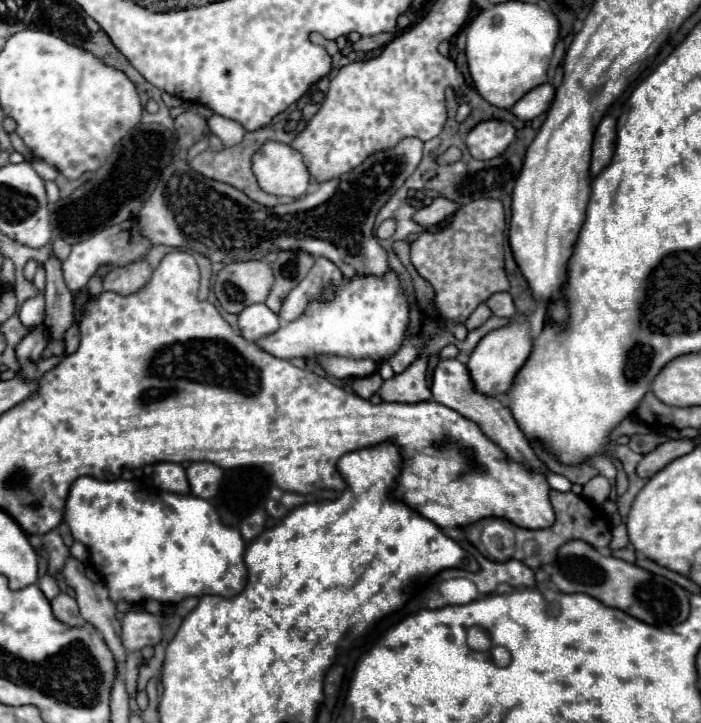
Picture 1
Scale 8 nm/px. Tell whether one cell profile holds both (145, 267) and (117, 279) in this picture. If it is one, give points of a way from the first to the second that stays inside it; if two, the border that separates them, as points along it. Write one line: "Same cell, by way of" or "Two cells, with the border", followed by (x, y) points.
Same cell, by way of (131, 275)

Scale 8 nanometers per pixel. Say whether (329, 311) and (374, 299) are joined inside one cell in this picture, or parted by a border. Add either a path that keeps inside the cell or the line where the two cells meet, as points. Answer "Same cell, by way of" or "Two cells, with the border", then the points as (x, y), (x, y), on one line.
Same cell, by way of (349, 321), (380, 305)

